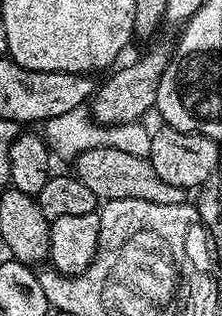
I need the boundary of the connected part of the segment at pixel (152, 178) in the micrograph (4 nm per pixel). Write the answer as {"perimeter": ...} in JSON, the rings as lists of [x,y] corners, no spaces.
{"perimeter":[[[94,147],[90,151],[82,151],[74,159],[74,175],[101,202],[114,199],[146,199],[146,203],[166,203],[167,205],[183,205],[186,201],[185,190],[170,187],[170,183],[162,183],[158,171],[149,163],[147,157],[130,155],[130,151],[118,151],[114,147]]]}

